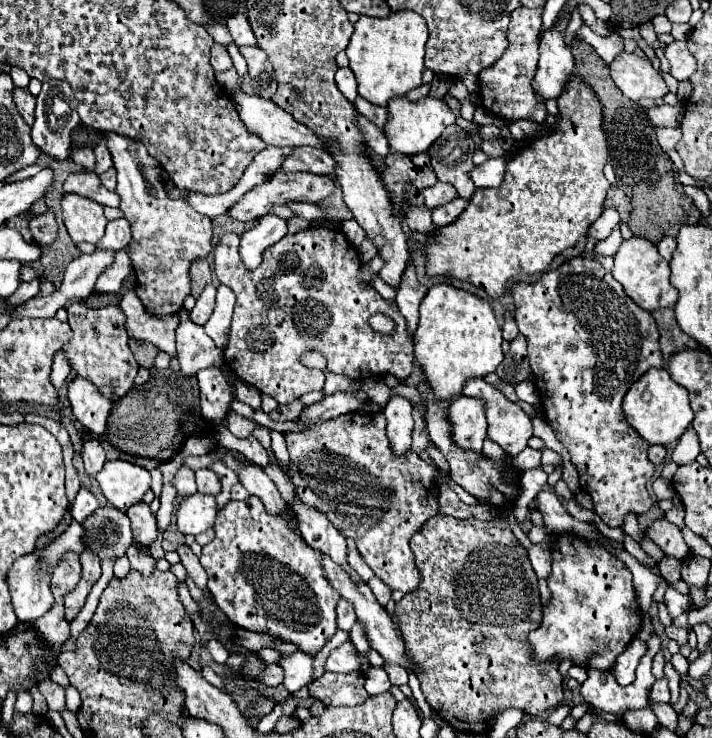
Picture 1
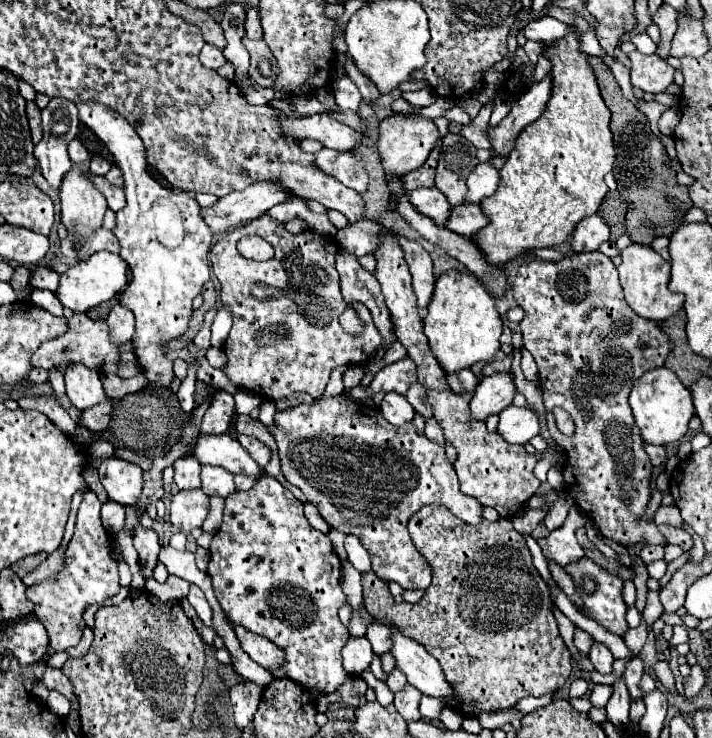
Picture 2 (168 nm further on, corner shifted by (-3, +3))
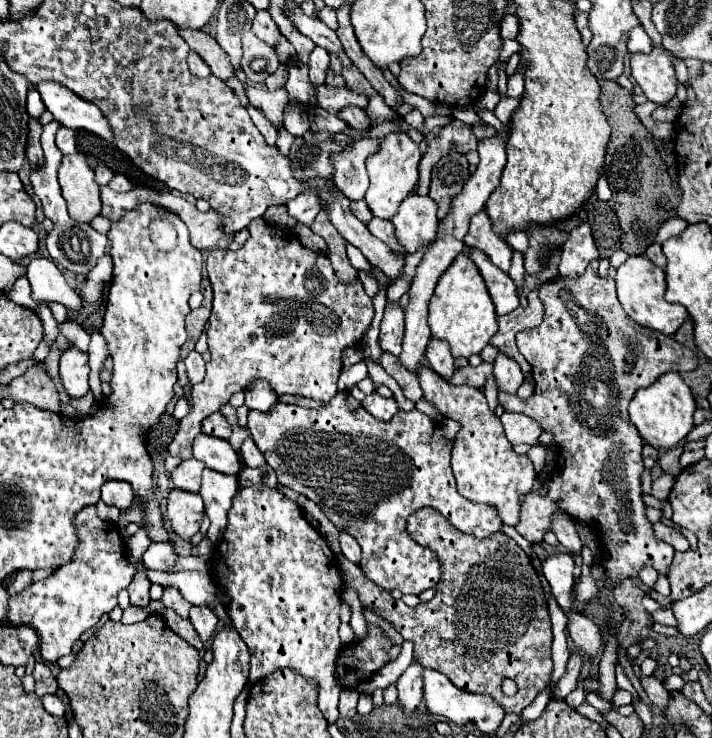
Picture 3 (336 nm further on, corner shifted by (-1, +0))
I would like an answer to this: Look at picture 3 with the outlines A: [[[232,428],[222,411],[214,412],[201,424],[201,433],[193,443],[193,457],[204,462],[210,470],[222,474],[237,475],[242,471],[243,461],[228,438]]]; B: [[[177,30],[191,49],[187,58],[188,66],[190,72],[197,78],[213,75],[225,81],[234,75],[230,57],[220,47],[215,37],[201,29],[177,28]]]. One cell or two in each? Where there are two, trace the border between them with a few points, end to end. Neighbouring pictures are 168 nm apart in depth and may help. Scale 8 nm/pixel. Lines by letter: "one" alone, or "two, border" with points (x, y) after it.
A: two, border (201, 433), (222, 437), (227, 440)
B: two, border (191, 51), (197, 53), (209, 67), (212, 74)

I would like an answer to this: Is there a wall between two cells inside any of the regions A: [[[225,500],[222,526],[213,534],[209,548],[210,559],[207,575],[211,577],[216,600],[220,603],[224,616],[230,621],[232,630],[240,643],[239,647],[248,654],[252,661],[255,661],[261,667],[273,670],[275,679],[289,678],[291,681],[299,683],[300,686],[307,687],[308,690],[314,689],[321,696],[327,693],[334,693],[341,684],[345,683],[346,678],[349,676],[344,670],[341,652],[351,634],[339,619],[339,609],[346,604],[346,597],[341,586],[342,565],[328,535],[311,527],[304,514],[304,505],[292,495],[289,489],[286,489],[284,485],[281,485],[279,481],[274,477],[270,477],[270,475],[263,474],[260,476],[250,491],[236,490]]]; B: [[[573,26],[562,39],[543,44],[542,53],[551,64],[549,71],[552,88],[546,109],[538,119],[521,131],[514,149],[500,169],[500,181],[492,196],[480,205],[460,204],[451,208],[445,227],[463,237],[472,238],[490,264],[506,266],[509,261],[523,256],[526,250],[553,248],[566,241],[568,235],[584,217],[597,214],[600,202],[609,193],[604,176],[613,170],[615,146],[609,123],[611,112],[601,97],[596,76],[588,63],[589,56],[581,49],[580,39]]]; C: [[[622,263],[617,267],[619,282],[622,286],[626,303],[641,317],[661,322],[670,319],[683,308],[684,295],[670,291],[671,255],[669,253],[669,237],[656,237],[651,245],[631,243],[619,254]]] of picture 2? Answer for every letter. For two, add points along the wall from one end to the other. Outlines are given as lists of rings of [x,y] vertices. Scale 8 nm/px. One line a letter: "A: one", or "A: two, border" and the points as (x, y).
A: two, border (230, 622), (239, 623), (273, 642), (283, 652), (282, 669), (287, 677)
B: two, border (480, 205), (479, 207), (488, 219), (488, 222), (471, 237)
C: two, border (648, 246), (659, 254), (669, 262)

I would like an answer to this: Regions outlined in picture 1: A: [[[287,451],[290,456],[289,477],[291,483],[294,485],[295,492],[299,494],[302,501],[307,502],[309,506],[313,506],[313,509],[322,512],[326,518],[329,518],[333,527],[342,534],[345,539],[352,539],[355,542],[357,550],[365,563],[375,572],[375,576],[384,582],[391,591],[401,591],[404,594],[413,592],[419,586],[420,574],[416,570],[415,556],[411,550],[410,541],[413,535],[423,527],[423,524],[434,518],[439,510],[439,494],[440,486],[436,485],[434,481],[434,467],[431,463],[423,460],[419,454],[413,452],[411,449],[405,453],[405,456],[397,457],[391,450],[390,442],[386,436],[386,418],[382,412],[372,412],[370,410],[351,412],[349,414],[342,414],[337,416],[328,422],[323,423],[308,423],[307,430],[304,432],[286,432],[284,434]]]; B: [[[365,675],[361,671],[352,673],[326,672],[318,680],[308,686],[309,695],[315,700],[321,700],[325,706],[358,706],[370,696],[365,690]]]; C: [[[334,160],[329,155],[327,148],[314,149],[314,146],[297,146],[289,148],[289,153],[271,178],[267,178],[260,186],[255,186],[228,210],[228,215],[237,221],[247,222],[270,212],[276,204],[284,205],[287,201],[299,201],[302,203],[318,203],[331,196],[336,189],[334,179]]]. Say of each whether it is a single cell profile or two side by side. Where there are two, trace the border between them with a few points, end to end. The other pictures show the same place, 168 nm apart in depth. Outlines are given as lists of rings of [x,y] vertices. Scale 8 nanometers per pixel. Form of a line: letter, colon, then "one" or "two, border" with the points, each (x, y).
A: one
B: one
C: two, border (279, 171), (309, 172), (330, 174), (332, 176)

